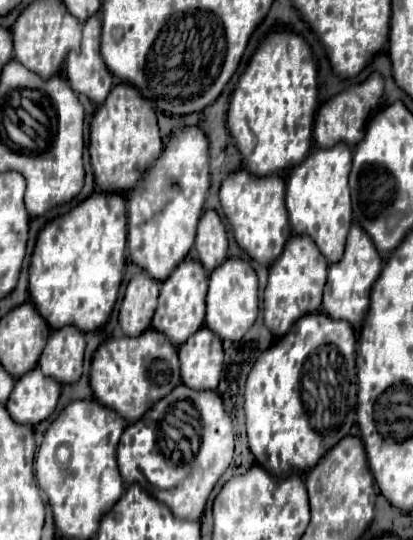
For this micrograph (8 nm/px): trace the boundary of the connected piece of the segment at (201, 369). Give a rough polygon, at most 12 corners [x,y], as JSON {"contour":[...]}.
{"contour":[[207,327],[181,345],[183,385],[217,389],[223,345]]}

